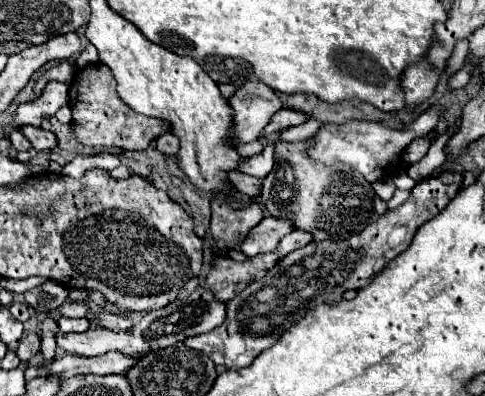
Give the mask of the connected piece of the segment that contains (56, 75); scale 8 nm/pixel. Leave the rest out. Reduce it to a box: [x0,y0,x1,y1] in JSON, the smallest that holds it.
[33,62,74,96]

